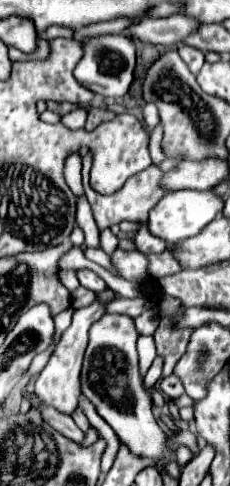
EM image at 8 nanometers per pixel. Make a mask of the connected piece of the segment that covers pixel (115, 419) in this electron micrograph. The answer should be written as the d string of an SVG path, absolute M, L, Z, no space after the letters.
M106 314L90 328L90 344L84 354L82 366L82 394L96 406L98 414L112 426L118 438L134 452L152 458L160 458L158 466L166 464L174 456L166 450L166 434L152 416L152 400L142 386L138 374L136 340L138 332L134 320L120 314Z

